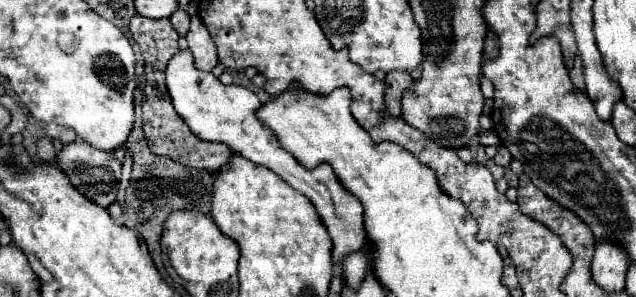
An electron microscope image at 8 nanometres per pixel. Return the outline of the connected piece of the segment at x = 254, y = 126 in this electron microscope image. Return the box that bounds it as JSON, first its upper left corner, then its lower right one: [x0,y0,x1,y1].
[165,49,371,267]

